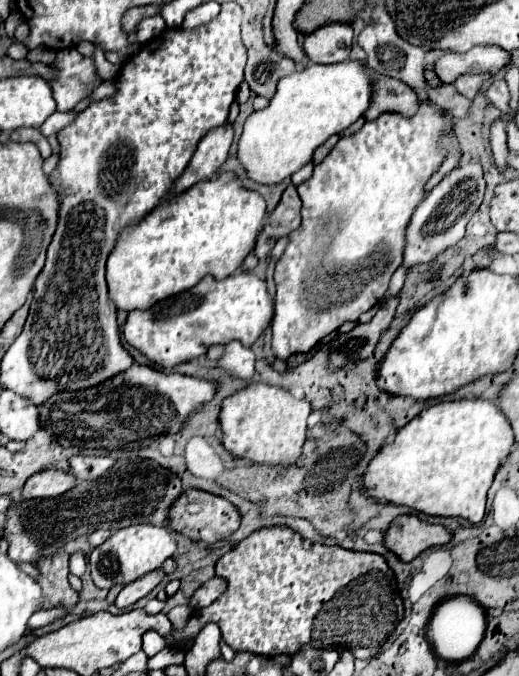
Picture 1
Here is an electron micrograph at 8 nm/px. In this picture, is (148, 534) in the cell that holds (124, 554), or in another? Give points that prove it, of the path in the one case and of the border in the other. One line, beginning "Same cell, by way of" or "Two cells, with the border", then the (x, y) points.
Same cell, by way of (128, 557)

